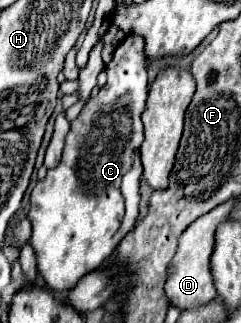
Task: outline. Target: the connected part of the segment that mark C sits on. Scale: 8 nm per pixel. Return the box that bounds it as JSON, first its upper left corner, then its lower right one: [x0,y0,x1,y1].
[28,34,148,294]

